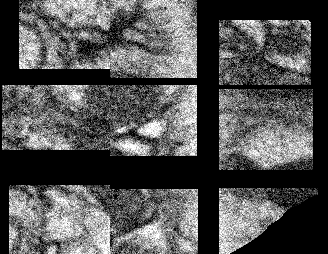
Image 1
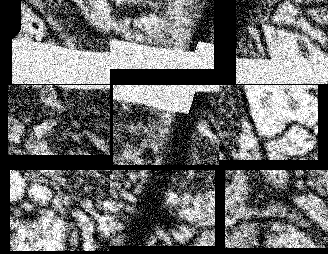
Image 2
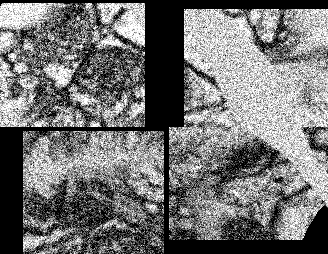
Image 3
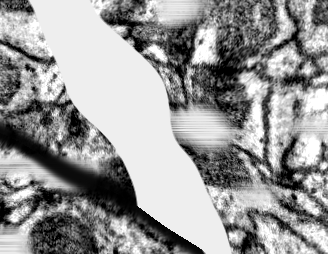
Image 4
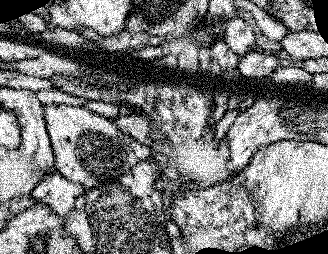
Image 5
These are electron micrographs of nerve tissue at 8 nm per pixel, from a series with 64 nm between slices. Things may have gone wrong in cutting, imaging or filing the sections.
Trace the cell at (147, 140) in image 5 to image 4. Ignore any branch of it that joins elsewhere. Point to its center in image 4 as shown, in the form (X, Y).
(172, 83)

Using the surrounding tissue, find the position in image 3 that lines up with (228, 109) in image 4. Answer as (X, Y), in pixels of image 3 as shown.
(118, 65)

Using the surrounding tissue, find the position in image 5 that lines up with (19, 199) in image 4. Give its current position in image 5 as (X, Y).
(225, 5)

